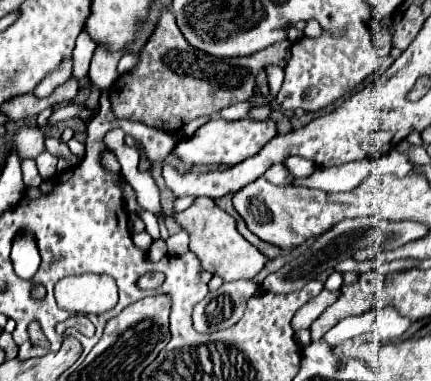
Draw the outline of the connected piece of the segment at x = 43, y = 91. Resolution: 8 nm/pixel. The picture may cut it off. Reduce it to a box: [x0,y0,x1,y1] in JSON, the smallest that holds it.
[33,61,71,97]

